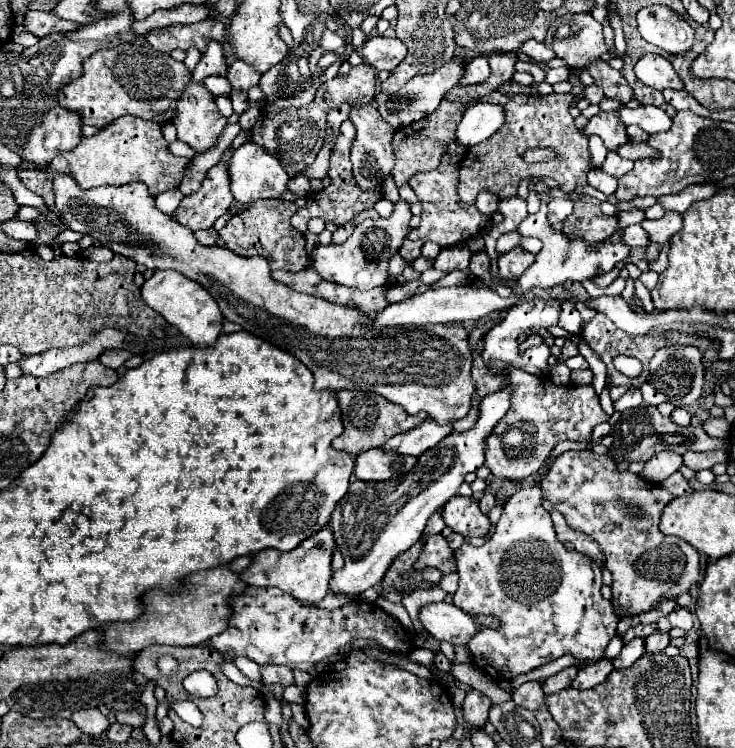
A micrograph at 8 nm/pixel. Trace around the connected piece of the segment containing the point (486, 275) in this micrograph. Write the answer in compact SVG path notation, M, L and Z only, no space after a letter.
M485 251L472 255L469 270L476 278L484 280L488 286L494 288L494 281L490 274L491 261Z

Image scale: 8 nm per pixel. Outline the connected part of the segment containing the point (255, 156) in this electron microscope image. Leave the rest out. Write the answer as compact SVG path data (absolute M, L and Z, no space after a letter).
M248 141L234 151L228 171L230 171L230 179L232 179L232 185L230 185L232 195L242 205L248 201L256 201L256 199L278 199L288 191L290 175L284 171L284 167L280 165L278 159L274 159L270 153L266 153L254 141Z

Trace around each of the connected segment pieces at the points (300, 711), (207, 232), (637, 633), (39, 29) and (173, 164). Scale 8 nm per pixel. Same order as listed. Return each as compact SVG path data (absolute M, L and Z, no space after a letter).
M290 703L289 705L293 709L294 719L298 720L298 724L306 731L309 728L310 723L304 706L296 703Z
M210 227L210 229L204 229L204 231L196 231L194 235L196 235L196 239L198 239L202 245L214 245L216 239L220 237L218 231L214 231L212 227Z
M638 625L638 627L632 627L632 629L622 637L622 641L628 643L628 641L632 641L634 637L648 637L648 635L654 633L654 631L656 631L656 625Z
M28 11L24 15L24 25L26 31L34 33L36 37L46 37L50 33L66 33L76 29L76 23L64 21L54 13L44 13L44 11Z
M124 115L124 117L118 117L116 121L112 121L110 125L106 125L94 137L82 137L82 143L76 149L72 149L68 153L60 153L60 157L56 157L56 161L52 161L48 173L24 169L24 171L18 171L18 175L20 175L22 183L30 191L38 193L50 209L54 209L54 205L52 205L52 175L56 171L72 173L82 189L144 181L148 185L150 193L156 197L162 191L178 189L178 185L186 173L186 167L190 165L190 159L186 159L186 157L172 157L166 151L166 145L168 143L164 141L160 127L154 121L146 121L146 119L140 119L134 115Z

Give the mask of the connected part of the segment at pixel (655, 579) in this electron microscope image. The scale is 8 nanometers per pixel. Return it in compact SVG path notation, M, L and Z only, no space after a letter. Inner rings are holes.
M586 449L586 451L566 451L566 453L562 453L562 455L552 463L548 475L542 479L540 489L542 489L542 505L544 505L546 511L560 511L560 513L566 517L566 521L568 521L568 525L570 525L572 529L584 531L586 535L590 535L590 537L600 545L600 549L602 549L602 553L604 553L604 559L606 559L606 567L608 567L608 571L612 571L612 605L614 605L614 611L616 611L618 617L634 617L634 615L646 613L646 611L650 611L650 609L656 609L656 605L660 605L662 601L666 601L666 599L678 599L678 595L688 593L688 591L698 583L698 577L700 577L700 567L698 567L698 557L700 557L700 555L698 555L698 551L696 551L690 543L684 543L682 539L672 537L672 535L664 535L664 533L660 533L660 529L658 529L662 509L666 507L666 503L668 503L670 499L674 499L674 495L670 495L668 491L664 491L660 485L650 483L650 481L646 481L646 479L642 479L640 475L634 475L634 473L630 473L630 471L616 471L616 463L614 463L608 455L596 455L596 453L592 453L590 449Z

